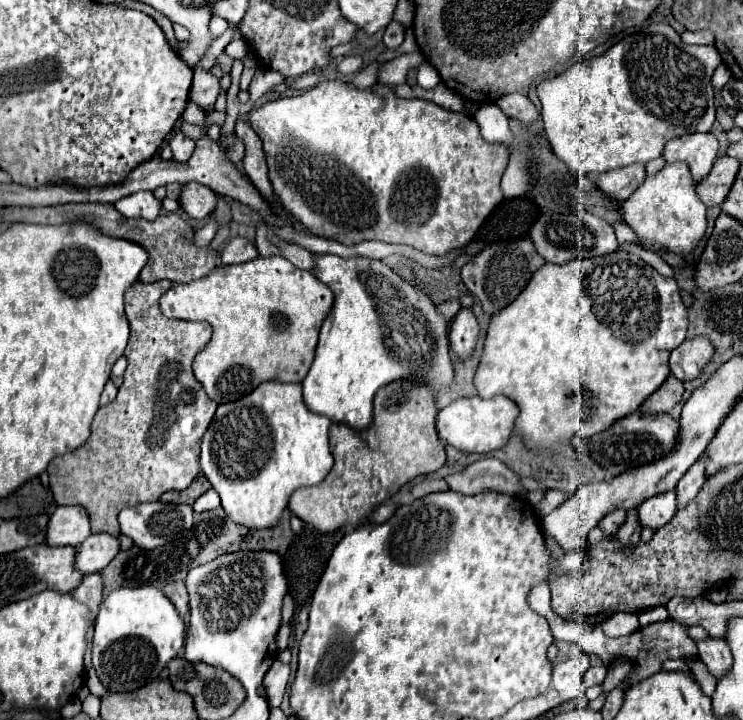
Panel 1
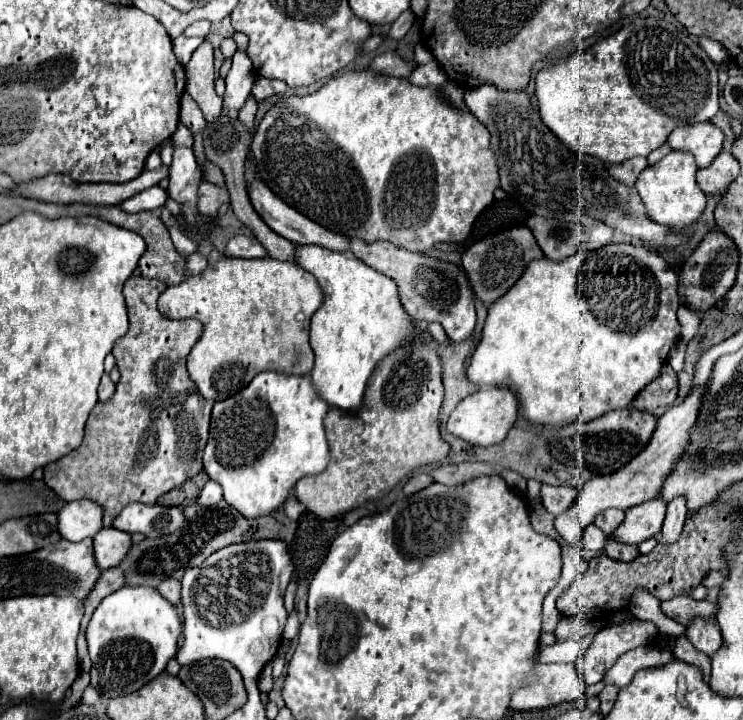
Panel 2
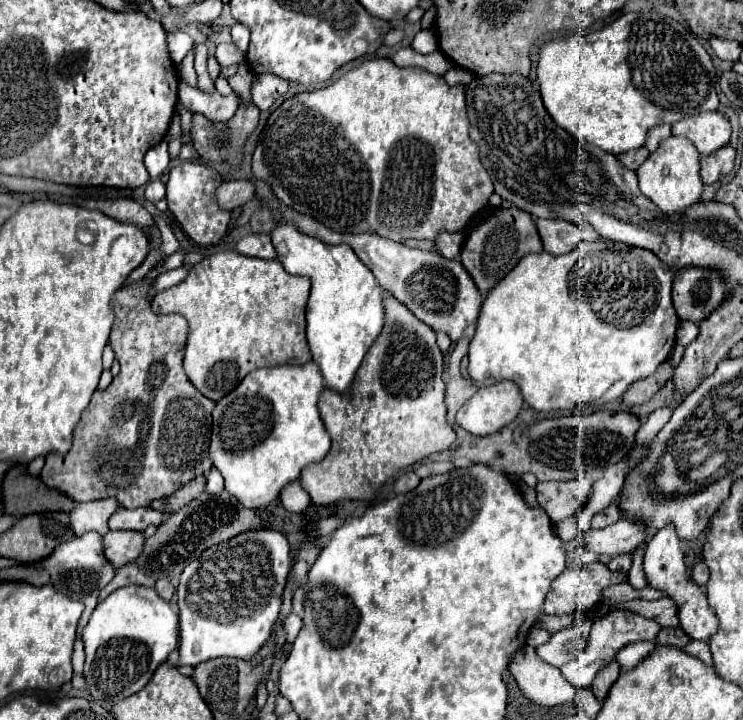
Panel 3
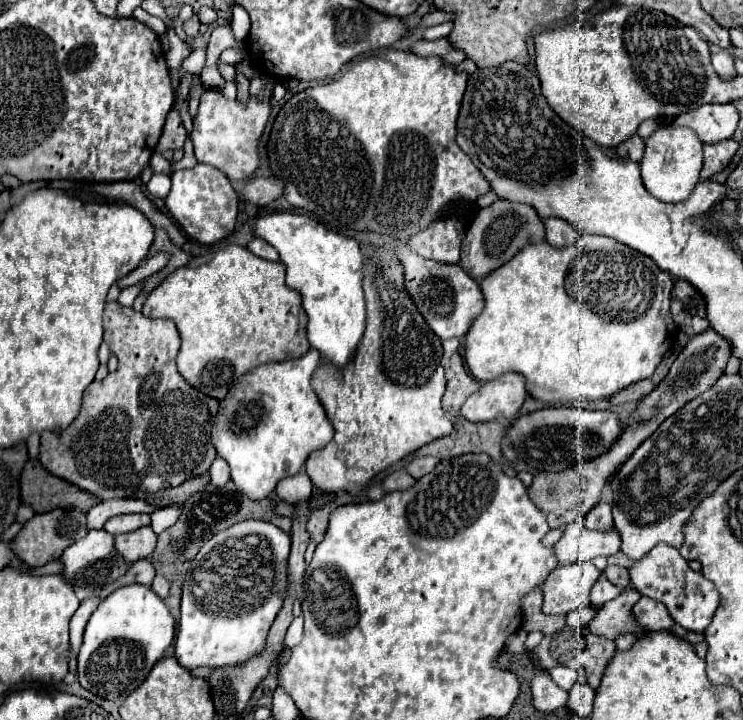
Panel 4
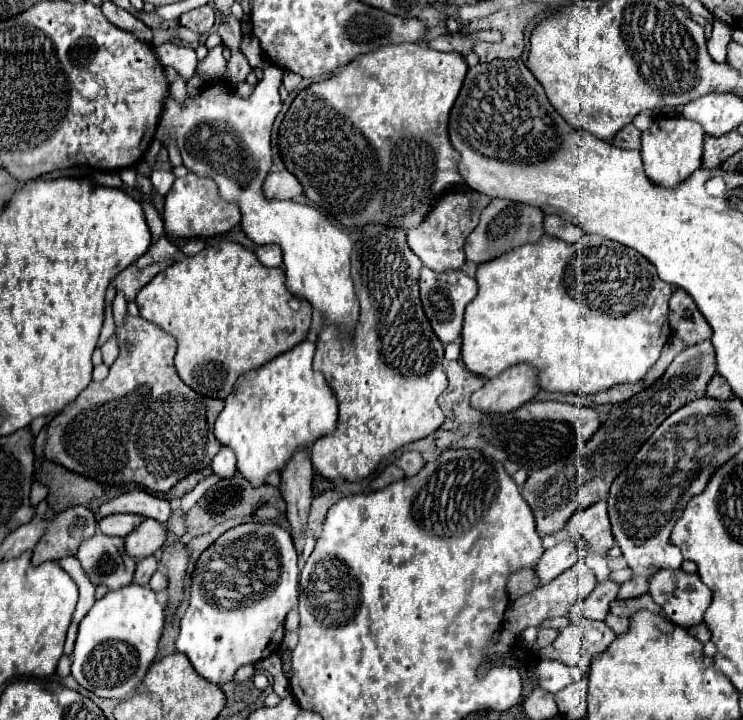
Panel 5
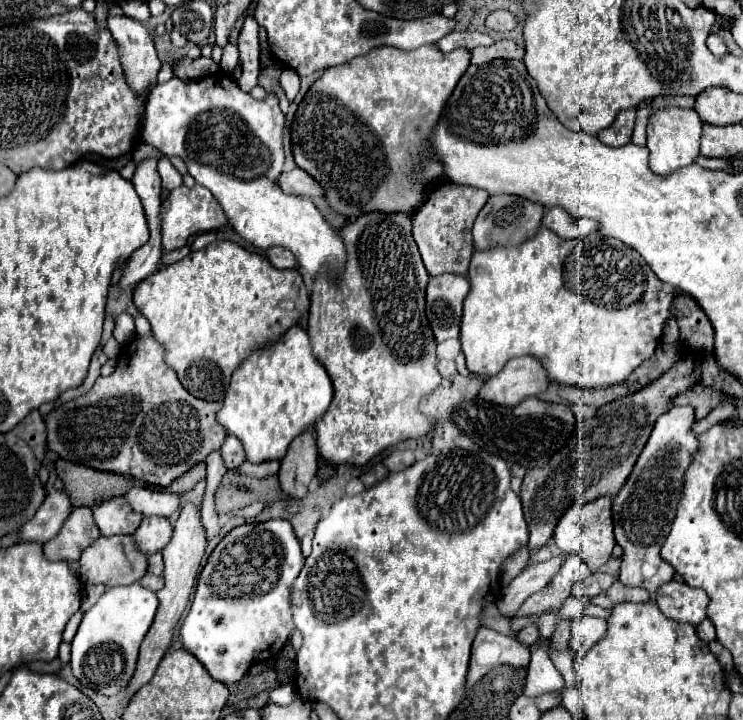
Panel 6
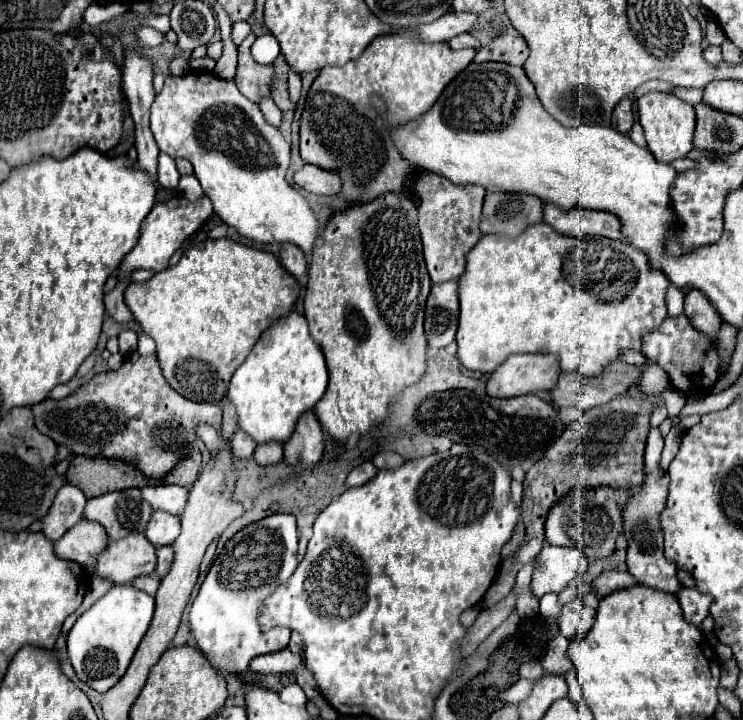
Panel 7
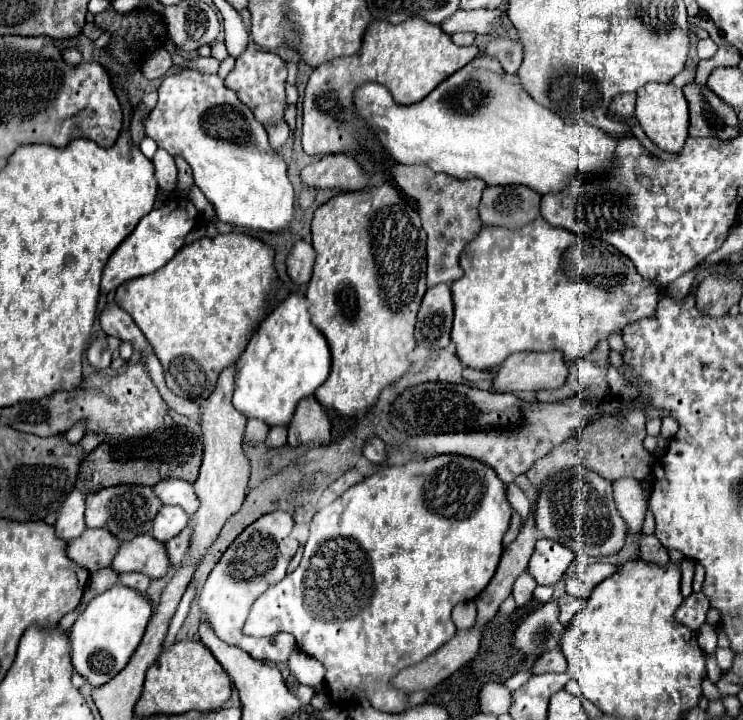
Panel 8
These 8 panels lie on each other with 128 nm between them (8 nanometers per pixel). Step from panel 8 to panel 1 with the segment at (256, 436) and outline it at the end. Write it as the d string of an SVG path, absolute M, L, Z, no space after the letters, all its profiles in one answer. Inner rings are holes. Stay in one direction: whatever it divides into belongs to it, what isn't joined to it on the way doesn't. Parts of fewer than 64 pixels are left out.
M210 488L208 492L204 492L204 494L192 504L194 512L206 512L206 510L214 510L214 508L218 508L218 506L220 506L220 496L216 494L214 488Z

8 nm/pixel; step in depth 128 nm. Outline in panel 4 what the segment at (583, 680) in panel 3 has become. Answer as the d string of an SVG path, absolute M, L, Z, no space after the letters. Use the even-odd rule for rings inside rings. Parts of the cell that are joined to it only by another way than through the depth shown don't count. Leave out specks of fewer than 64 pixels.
M632 588L622 592L620 596L616 596L614 600L606 602L590 620L590 630L598 636L606 636L610 640L614 640L618 634L622 632L636 632L642 634L644 630L640 630L636 626L636 622L632 620L632 606L634 602L640 600L640 594ZM556 666L556 668L552 668L548 674L550 674L550 678L556 682L556 686L560 686L562 690L570 690L578 680L584 678L582 672L574 670L574 668L570 668L570 666Z

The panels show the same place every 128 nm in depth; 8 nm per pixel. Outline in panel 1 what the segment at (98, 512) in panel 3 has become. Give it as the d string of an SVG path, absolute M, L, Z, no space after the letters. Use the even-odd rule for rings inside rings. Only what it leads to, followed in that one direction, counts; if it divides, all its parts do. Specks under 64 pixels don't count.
M58 506L50 516L46 544L48 546L78 546L92 534L88 512L82 506Z

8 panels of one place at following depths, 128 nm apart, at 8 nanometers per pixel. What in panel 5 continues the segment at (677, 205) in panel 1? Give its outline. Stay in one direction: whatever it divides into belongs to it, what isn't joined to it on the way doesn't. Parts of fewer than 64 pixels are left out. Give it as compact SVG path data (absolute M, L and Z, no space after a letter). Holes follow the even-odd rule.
M684 116L660 118L652 122L652 126L646 132L642 132L644 172L654 184L664 188L674 188L676 184L686 180L696 168L700 168L702 138L704 138L704 128L698 122L692 122Z

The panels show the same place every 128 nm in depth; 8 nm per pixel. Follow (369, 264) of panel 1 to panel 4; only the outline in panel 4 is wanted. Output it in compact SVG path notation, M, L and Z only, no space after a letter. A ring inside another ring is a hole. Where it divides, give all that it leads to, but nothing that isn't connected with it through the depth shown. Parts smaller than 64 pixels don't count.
M270 210L258 212L258 218L254 220L254 234L272 244L278 250L280 260L286 264L286 284L300 292L302 306L310 318L310 346L332 364L340 368L346 366L366 328L366 304L362 290L364 256L358 242L350 236L328 230L310 216Z

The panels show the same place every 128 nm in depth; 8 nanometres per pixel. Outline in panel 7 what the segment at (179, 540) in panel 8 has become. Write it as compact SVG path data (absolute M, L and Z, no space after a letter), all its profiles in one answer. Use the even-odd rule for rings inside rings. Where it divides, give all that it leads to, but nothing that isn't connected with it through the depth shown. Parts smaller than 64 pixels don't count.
M170 544L170 546L164 546L164 548L158 548L156 556L158 556L156 574L162 578L162 576L164 576L164 574L170 570L170 566L172 566L172 558L174 558L174 550L172 550L172 544Z

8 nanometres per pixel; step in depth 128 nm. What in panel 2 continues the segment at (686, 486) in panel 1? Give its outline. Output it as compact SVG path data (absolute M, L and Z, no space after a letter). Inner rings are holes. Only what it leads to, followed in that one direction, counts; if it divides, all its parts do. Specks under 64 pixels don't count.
M674 498L668 504L668 512L666 512L662 534L660 534L658 542L664 544L664 546L670 546L670 544L678 542L684 522L686 522L686 504L684 504L684 498Z

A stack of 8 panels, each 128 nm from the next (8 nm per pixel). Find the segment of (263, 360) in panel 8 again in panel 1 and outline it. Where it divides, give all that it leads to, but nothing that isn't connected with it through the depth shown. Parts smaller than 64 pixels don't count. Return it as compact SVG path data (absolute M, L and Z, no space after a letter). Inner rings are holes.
M264 382L252 394L228 404L220 404L214 420L202 438L200 466L212 488L220 494L226 514L248 528L276 526L290 494L302 486L314 486L326 478L332 468L332 454L328 446L330 422L322 414L312 414L302 400L302 384Z

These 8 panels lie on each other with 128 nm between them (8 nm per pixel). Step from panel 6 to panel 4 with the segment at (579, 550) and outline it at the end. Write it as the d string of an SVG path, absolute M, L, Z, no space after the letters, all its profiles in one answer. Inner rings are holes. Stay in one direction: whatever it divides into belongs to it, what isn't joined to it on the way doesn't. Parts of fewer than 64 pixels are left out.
M598 502L584 518L584 528L586 530L594 530L594 532L608 532L614 528L612 522L612 506L608 502ZM602 572L602 574L600 574L600 578L596 580L594 588L592 588L592 602L596 602L598 606L602 606L604 602L608 602L608 600L616 598L620 592L624 592L624 590L622 590L622 588L616 588L616 586L612 586L612 584L608 582L606 574Z

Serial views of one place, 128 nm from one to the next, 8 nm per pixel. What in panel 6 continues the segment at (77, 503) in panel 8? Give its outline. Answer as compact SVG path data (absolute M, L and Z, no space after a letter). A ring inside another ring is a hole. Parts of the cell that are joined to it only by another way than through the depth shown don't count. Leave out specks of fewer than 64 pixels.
M48 488L48 496L46 496L44 504L38 508L32 522L26 522L22 526L20 540L24 540L24 542L42 542L42 544L52 540L60 532L64 520L72 512L72 508L74 506L70 502L70 496L64 490Z

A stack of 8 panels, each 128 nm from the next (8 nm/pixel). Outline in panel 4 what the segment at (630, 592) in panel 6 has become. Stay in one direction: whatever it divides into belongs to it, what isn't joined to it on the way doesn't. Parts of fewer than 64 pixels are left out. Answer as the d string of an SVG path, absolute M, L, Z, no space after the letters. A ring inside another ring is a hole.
M642 596L634 604L632 616L634 616L636 624L644 630L668 630L674 624L674 620L670 618L666 606L662 602L646 598L646 596Z

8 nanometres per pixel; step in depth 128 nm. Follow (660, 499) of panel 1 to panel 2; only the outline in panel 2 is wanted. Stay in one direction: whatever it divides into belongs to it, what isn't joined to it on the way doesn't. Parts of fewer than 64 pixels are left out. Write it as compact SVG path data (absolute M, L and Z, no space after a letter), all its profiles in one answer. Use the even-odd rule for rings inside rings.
M660 498L632 506L630 510L626 510L624 522L612 532L612 540L638 546L640 542L660 532L664 516L666 516L666 502L662 502Z

